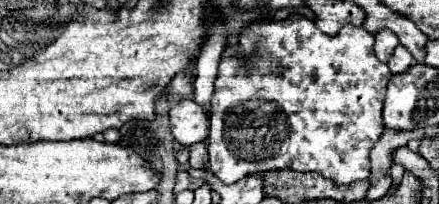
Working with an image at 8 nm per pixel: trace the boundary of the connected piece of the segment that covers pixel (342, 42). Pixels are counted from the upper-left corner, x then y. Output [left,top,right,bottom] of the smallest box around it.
[208,17,388,183]

